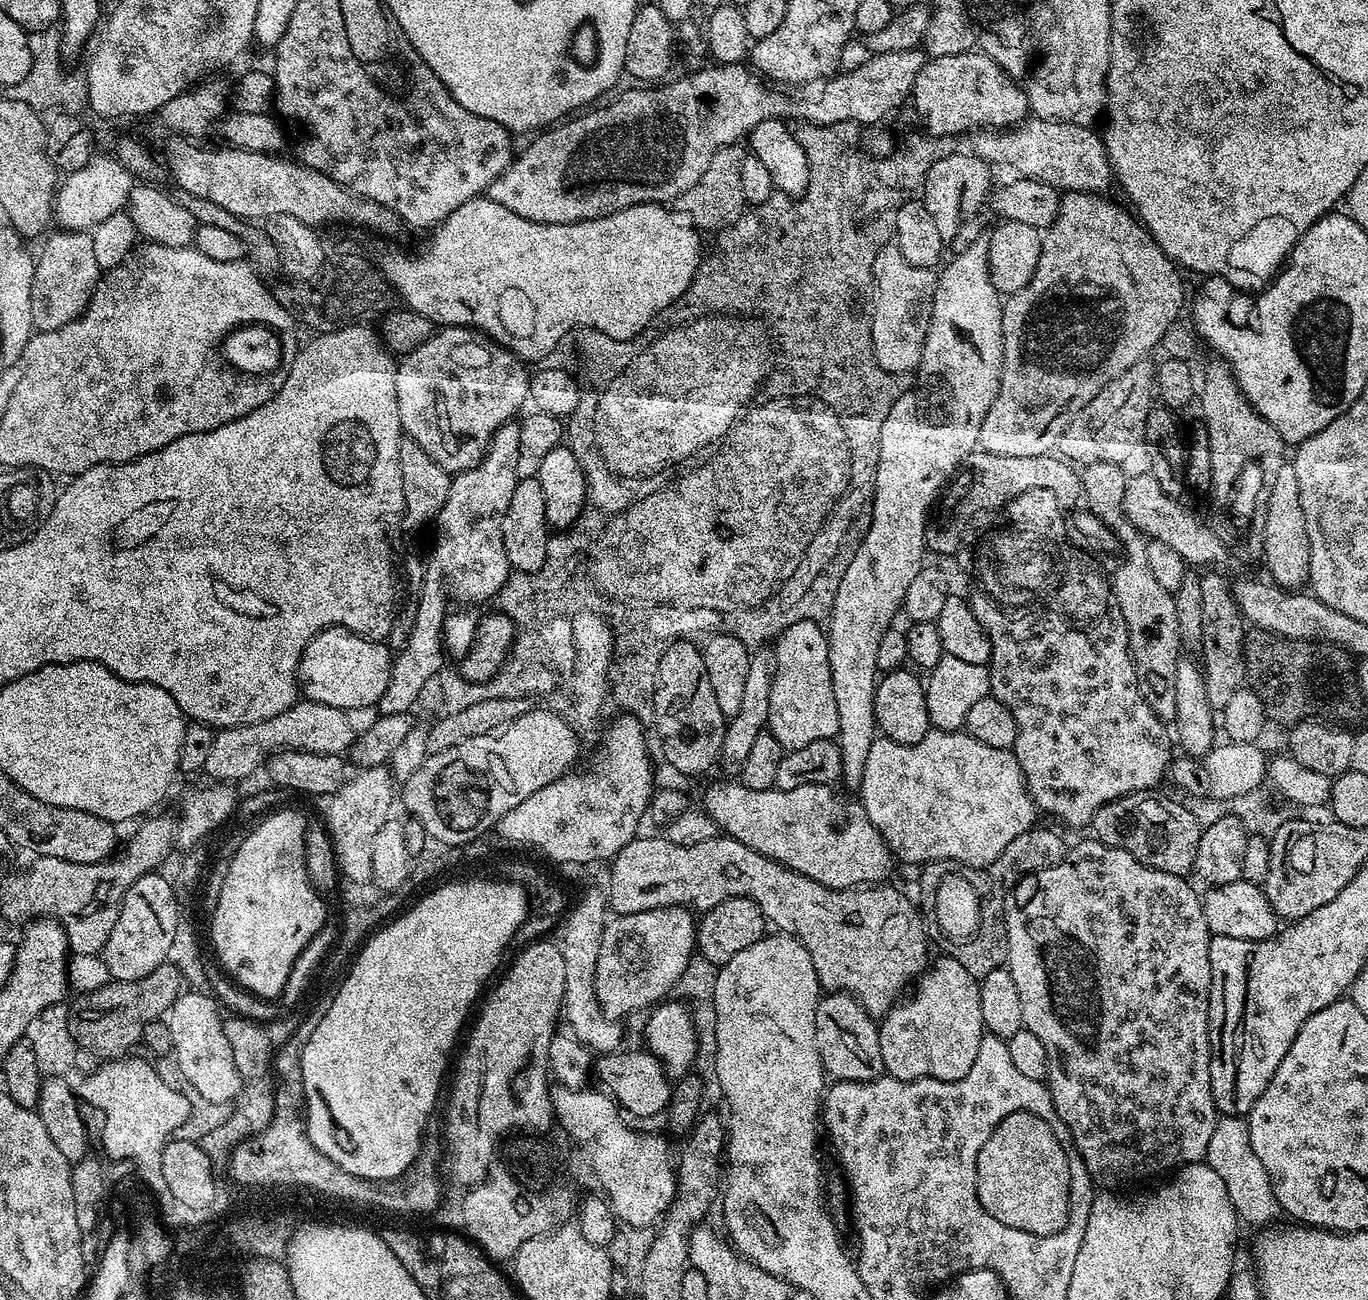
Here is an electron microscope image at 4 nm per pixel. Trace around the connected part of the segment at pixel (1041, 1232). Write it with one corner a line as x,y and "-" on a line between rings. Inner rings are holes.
1026,1111
1007,1115
976,1159
976,1185
983,1209
1016,1232
1040,1237
1060,1233
1068,1221
1071,1192
1071,1163
1064,1147
1041,1116

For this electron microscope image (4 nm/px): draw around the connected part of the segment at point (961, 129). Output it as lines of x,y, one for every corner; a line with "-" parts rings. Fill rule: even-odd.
981,52
925,59
912,87
910,104
916,107
926,131
939,136
959,137
973,130
1011,128
1029,115
1027,91
1007,76
998,62

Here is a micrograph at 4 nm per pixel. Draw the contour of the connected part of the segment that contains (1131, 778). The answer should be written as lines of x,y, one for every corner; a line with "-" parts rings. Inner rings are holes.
969,597
967,599
968,605
970,606
970,610
974,614
974,618
978,618
978,622
982,622
982,626
986,630
986,634
990,638
990,646
992,647
992,659
990,663
987,665
988,669
988,677
990,678
990,682
992,683
992,687
990,689
990,695
994,697
998,702
1002,702
1002,706
1006,706
1010,710
1010,714
1014,714
1014,722
1018,726
1018,734
1016,735
1016,746
1015,753
1018,758
1018,766
1022,770
1022,774
1024,775
1024,785
1028,788
1028,793
1032,795
1032,801
1036,803
1037,809
1041,813
1049,812
1052,816
1057,816
1058,819
1061,820
1064,824
1069,824
1072,828
1084,828
1087,829
1089,825
1092,823
1092,819
1094,818
1094,814
1096,811
1102,807
1106,802
1110,802
1111,800
1117,800
1118,798
1122,798
1123,796
1129,796
1132,792
1143,792
1147,793
1149,790
1155,789
1152,788
1156,783
1159,782
1160,779
1167,777
1170,772
1170,765
1174,760
1174,754
1172,754
1172,748
1168,745
1168,736
1170,740
1170,732
1166,727
1165,721
1162,721
1156,717
1154,714
1154,710
1150,710
1150,706
1146,706
1146,698
1142,698
1142,694
1138,690
1138,678
1134,674
1134,662
1132,661
1132,655
1130,654
1130,642
1128,641
1128,631
1126,630
1126,622
1118,622
1118,636
1116,636
1116,640
1114,640
1114,646
1112,646
1112,656
1108,656
1108,658
1098,658
1098,656
1094,656
1094,652
1084,652
1082,648
1076,648
1076,658
1070,658
1070,662
1060,662
1060,658
1052,658
1052,646
1056,646
1056,642
1064,636
1064,634
1046,634
1046,628
1044,628
1044,634
1042,634
1042,642
1038,642
1038,634
1036,634
1036,628
1034,630
1022,630
1022,616
1003,616
1002,613
997,612
996,609
991,609
990,605
987,601
983,601
981,599
974,599

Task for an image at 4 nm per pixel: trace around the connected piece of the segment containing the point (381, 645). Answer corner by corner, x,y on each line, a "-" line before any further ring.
323,628
305,646
300,656
298,684
303,695
314,702
322,702
326,706
353,710
352,708
368,708
379,705
386,685
390,683
393,653
388,652
389,645
379,640
369,640
367,636
359,636
348,628

